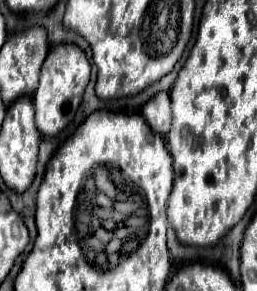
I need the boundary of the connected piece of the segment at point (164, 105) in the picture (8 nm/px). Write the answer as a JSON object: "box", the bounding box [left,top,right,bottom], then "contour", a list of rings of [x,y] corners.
{"box":[143,91,171,135],"contour":[[[161,91],[157,93],[145,107],[143,107],[143,117],[147,125],[155,131],[165,135],[171,125],[171,99],[169,93]]]}

